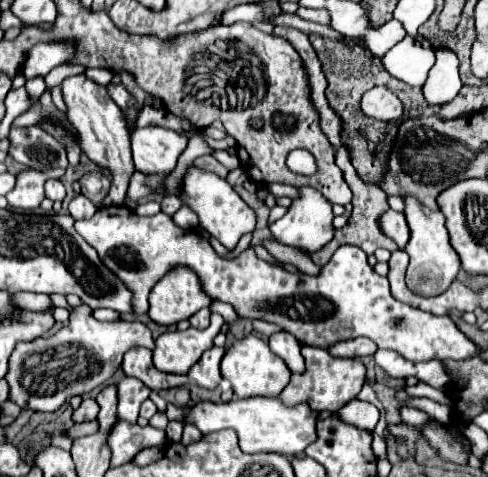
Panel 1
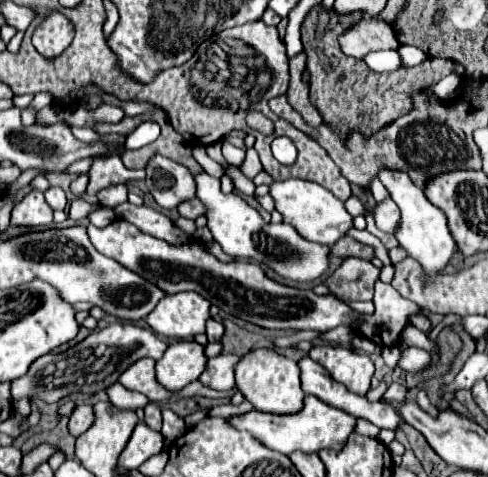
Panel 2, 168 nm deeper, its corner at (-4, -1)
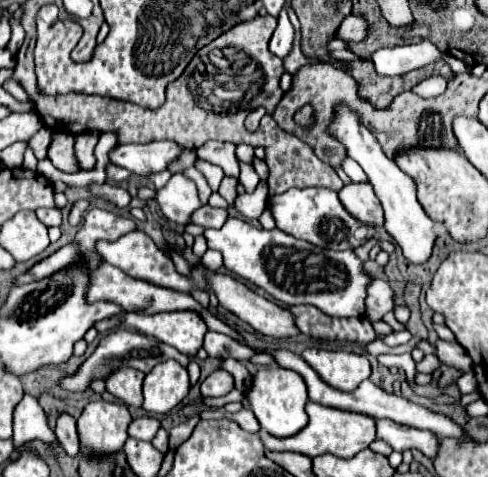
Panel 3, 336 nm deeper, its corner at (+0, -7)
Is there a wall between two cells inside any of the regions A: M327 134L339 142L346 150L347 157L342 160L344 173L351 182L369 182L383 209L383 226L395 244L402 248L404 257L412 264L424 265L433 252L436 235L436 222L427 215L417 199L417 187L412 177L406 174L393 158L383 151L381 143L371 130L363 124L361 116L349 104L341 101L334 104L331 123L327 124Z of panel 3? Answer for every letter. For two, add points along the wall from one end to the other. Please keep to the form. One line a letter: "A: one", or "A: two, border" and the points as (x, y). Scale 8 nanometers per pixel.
A: two, border (347, 157), (349, 156), (362, 169), (368, 181)

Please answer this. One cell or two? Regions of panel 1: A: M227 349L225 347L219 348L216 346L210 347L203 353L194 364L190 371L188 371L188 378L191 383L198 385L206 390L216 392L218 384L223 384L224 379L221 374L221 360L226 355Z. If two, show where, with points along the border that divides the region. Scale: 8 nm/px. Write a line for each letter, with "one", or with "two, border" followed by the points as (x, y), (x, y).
A: one

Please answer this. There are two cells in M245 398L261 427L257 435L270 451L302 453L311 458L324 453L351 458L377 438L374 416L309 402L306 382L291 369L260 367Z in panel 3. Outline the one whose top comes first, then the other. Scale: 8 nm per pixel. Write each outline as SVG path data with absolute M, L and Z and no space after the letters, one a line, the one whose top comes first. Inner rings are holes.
M260 367L257 374L253 376L245 398L249 400L250 409L256 415L261 430L275 438L289 438L308 425L309 417L305 406L309 403L309 396L306 382L291 369Z
M313 402L306 404L305 411L309 417L308 425L296 435L279 439L263 430L259 431L257 435L260 436L264 447L276 452L302 453L302 455L311 458L324 453L331 453L335 457L351 458L360 451L368 449L372 441L377 438L377 420L374 416L335 409L335 407L323 406Z

